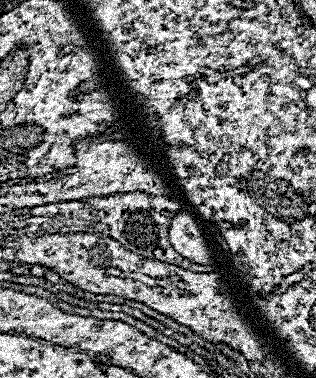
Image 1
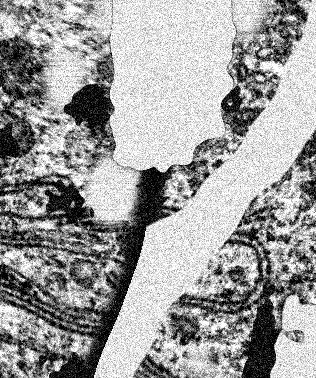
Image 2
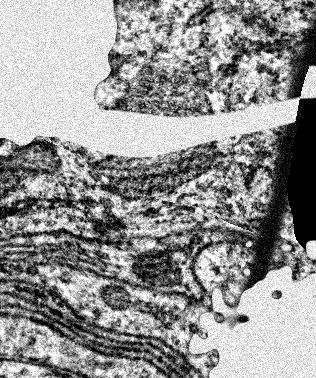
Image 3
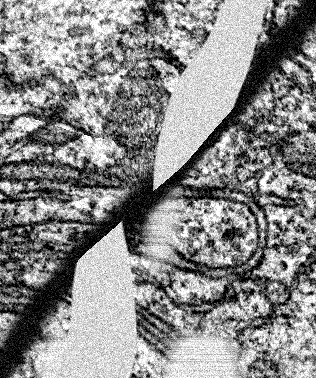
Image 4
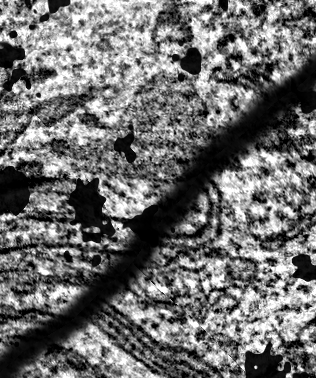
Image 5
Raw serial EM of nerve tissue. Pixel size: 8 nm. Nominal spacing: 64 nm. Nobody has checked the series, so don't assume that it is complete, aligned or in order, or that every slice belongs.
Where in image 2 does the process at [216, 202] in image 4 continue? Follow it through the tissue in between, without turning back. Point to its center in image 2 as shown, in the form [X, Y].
[225, 273]

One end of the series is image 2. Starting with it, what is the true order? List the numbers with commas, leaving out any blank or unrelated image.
2, 3, 1, 5, 4

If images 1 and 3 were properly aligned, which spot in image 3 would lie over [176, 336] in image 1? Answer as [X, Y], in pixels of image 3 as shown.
[185, 374]

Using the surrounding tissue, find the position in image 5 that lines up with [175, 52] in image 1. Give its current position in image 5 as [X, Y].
[209, 43]

